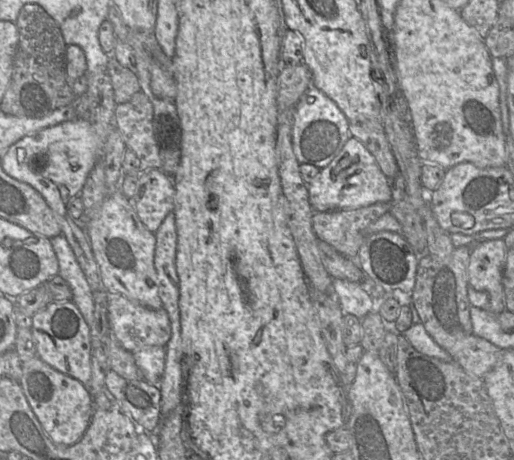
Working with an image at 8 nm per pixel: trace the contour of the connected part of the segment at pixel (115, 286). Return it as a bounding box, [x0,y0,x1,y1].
[85,190,162,309]

